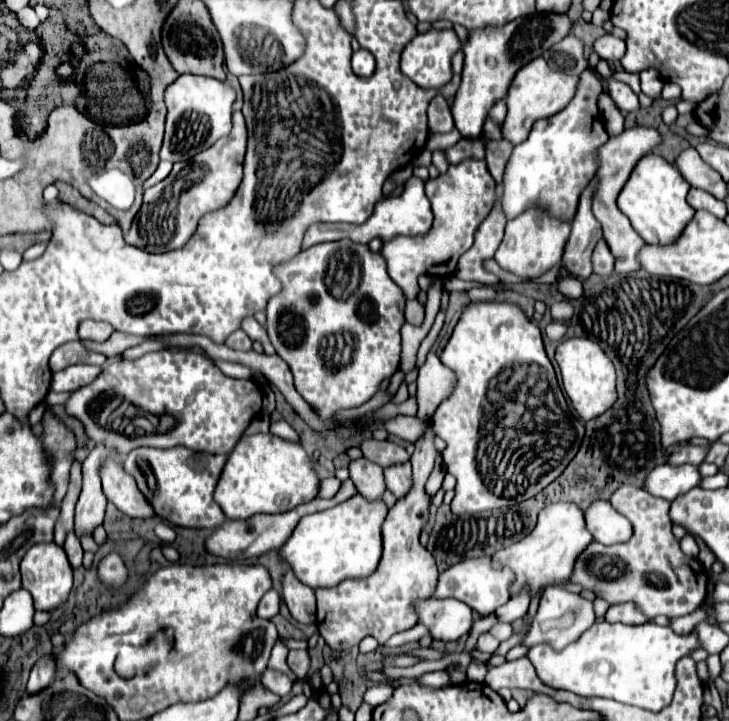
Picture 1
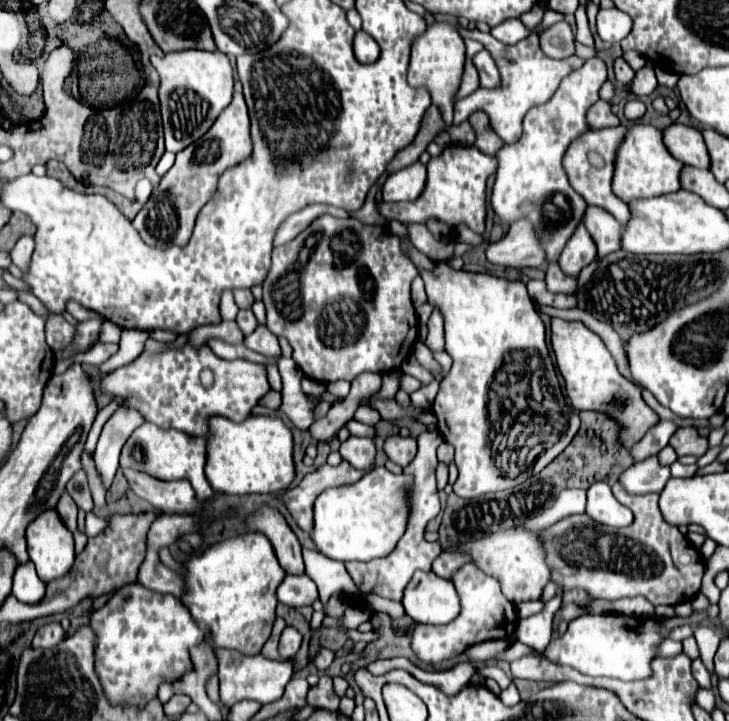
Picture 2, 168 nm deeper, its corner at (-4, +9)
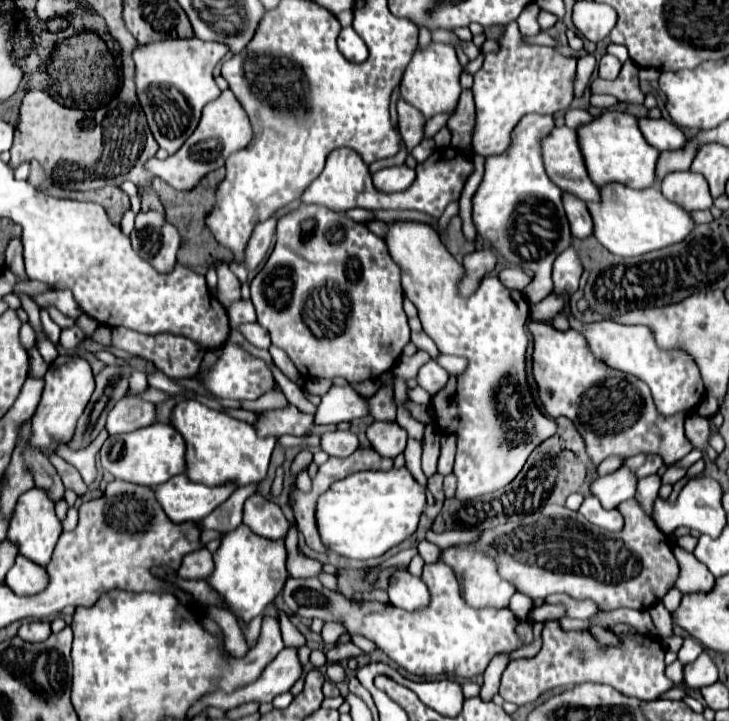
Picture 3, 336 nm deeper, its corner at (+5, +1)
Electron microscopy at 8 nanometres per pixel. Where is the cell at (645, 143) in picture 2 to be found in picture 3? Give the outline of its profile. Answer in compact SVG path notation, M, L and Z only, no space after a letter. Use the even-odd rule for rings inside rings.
M606 110L584 126L578 126L578 146L584 154L586 170L596 186L606 182L622 182L630 188L648 188L654 182L654 166L658 160L658 150L650 146L640 134L638 122L628 112Z

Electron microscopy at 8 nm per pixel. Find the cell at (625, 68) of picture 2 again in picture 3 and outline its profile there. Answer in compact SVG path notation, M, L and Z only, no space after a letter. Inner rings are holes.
M604 54L602 60L598 62L598 76L606 78L606 80L614 80L618 76L620 68L622 68L622 64L620 64L618 58L614 58L610 54Z

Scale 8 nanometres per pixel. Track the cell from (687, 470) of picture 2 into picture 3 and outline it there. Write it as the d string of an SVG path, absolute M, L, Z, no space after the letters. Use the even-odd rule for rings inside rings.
M654 474L654 476L646 476L646 478L640 478L638 484L636 484L636 494L634 498L638 500L638 504L646 510L646 514L652 516L652 512L648 512L648 504L654 504L656 496L658 496L658 490L660 490L660 476Z

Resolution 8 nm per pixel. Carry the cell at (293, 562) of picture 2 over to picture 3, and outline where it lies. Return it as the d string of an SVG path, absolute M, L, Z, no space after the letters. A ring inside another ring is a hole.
M252 494L244 502L244 524L264 538L284 538L290 524L280 506L262 494Z

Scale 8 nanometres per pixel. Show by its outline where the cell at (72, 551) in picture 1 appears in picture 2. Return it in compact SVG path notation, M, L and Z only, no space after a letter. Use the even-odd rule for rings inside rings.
M65 494L63 500L59 500L59 510L57 512L59 512L63 524L67 524L67 528L75 534L77 532L77 506L69 498L69 494Z

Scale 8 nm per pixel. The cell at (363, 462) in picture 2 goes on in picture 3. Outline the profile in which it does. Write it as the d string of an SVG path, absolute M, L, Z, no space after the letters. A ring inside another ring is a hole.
M332 430L332 432L324 432L320 434L320 448L330 454L330 456L336 456L336 458L346 458L350 456L356 448L358 448L358 438L346 430L346 432L340 432L340 430Z

